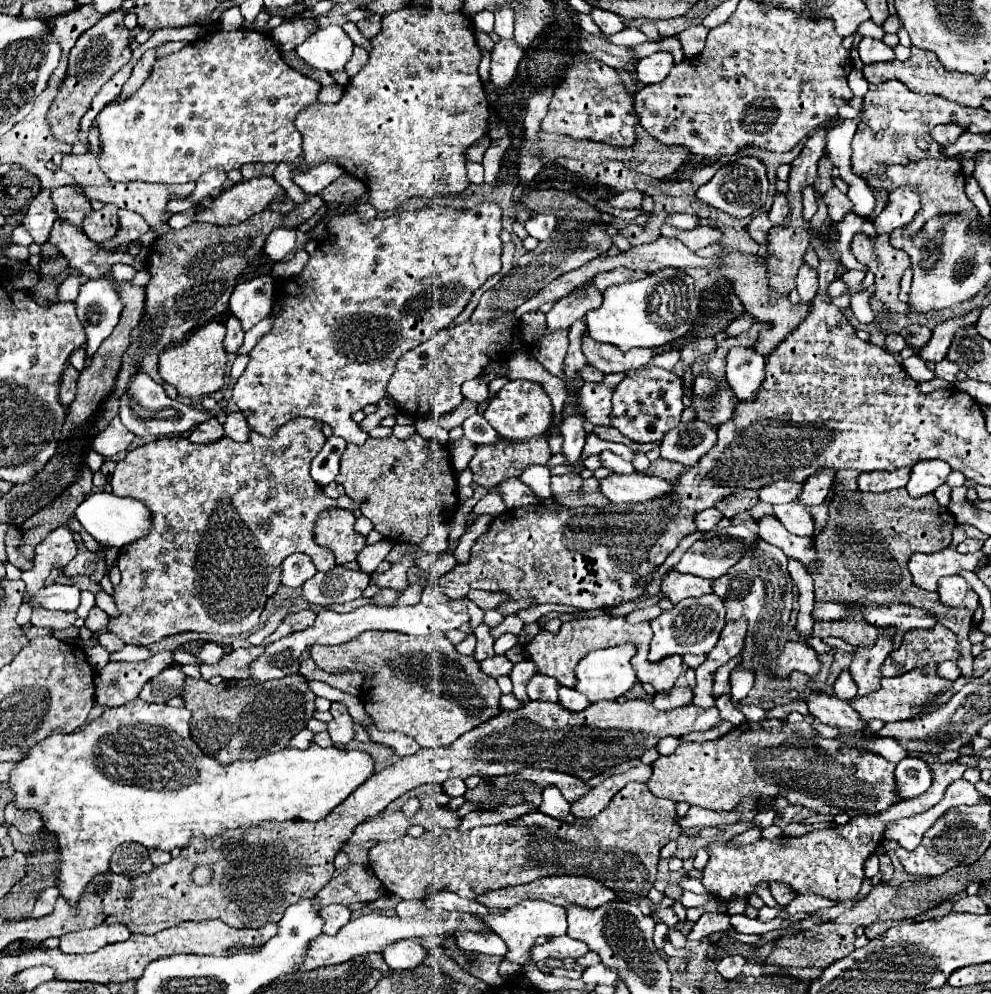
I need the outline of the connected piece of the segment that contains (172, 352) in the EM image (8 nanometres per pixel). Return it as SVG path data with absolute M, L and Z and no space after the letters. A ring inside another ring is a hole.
M210 321L192 333L184 343L176 347L168 347L158 361L160 377L174 385L180 397L204 397L212 395L224 385L224 367L226 367L226 351L222 347L224 341L224 325L218 321Z

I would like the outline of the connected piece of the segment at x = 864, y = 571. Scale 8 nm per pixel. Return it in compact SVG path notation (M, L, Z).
M900 467L896 471L862 473L858 477L860 491L842 491L830 499L830 521L824 533L820 533L820 537L814 537L816 553L822 561L818 573L812 573L814 595L816 601L904 601L910 605L920 605L940 617L946 617L948 621L944 623L956 633L962 645L958 659L962 675L970 675L972 643L968 641L968 627L972 613L968 609L946 607L940 601L938 593L928 593L916 587L908 571L908 559L916 551L936 553L950 545L956 519L946 507L936 501L932 493L918 499L908 497L906 489L900 489L908 483L908 473L910 467Z

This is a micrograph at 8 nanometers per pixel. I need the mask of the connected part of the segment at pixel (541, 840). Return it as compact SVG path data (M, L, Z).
M628 783L610 801L610 807L598 817L576 819L574 825L566 825L540 811L534 811L524 815L520 821L474 827L468 833L460 833L456 829L432 829L432 833L424 831L424 835L418 839L406 835L396 843L376 843L370 849L370 867L382 885L402 899L426 899L436 891L452 891L460 897L474 899L488 889L500 889L504 885L514 887L548 875L586 875L608 885L622 901L630 901L644 897L654 885L660 849L680 835L676 817L678 815L672 801L654 797L646 783Z

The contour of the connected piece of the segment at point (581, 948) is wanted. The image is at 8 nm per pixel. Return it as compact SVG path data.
M560 935L560 937L554 937L552 941L548 941L540 947L534 945L532 951L530 951L530 959L532 961L544 961L548 957L580 959L586 951L588 951L588 945L584 941L576 941L576 939L570 939L568 935Z

